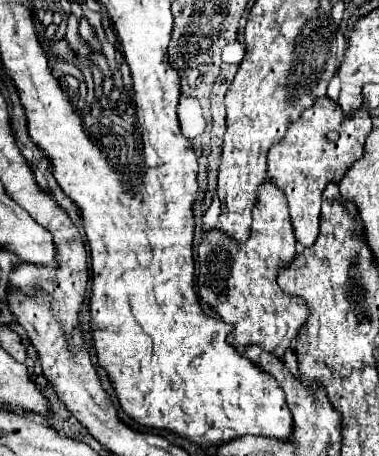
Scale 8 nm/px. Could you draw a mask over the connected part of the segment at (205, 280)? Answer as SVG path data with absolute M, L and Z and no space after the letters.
M263 183L257 195L257 207L253 209L253 227L247 243L239 245L225 237L219 227L207 231L199 243L199 299L211 305L219 317L233 325L229 343L237 349L259 345L261 349L275 353L283 359L297 333L307 321L307 307L301 299L287 295L277 285L277 273L289 265L295 257L295 235L289 219L287 199L273 185Z

